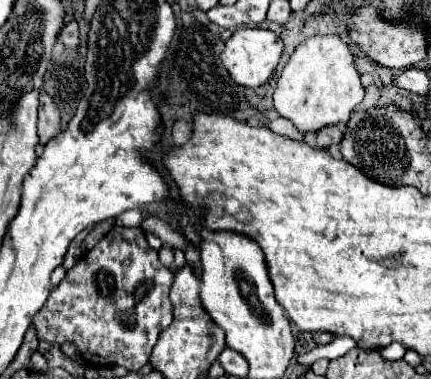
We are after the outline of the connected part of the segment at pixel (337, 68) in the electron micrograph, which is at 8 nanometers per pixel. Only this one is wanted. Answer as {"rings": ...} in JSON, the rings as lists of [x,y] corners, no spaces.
{"rings":[[[318,34],[306,38],[284,66],[274,90],[274,108],[300,132],[316,132],[330,124],[346,124],[362,98],[364,86],[350,46],[338,34]]]}

